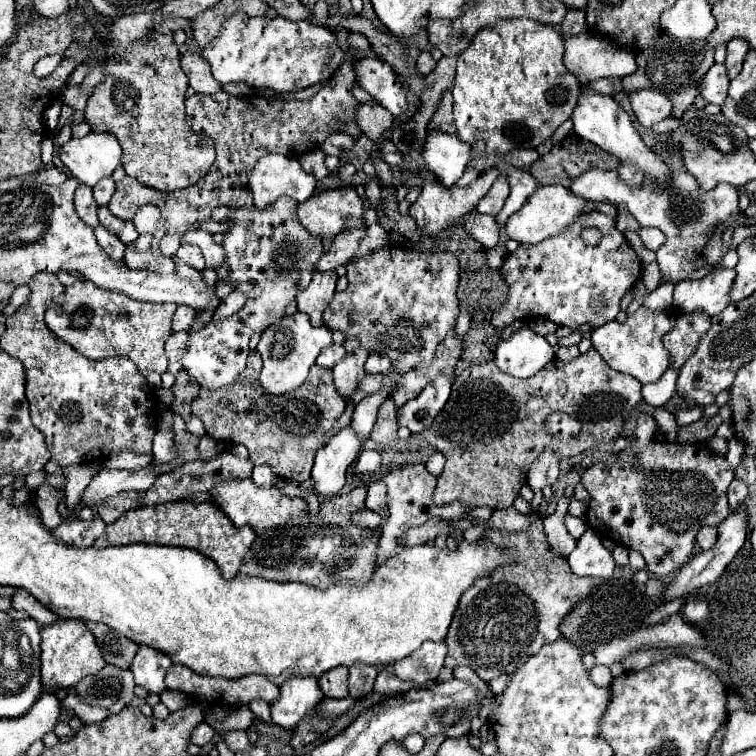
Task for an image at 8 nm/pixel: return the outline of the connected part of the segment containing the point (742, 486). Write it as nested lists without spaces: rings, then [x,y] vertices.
[[[734,479],[730,483],[730,487],[728,487],[728,503],[730,503],[730,507],[734,509],[734,505],[742,503],[746,499],[746,495],[748,495],[748,485],[744,481],[740,481],[740,479]]]

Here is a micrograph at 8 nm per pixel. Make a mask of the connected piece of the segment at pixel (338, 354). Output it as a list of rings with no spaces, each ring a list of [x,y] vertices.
[[[332,343],[330,347],[326,347],[320,355],[318,355],[318,359],[316,359],[316,365],[320,365],[320,367],[328,367],[328,369],[332,369],[340,359],[344,357],[344,347],[342,345],[336,345],[336,343]]]

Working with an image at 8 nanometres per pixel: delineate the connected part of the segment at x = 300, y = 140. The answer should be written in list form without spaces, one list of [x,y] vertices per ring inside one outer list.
[[[344,63],[338,73],[318,91],[310,101],[266,101],[258,95],[230,97],[224,103],[212,101],[210,95],[192,95],[186,99],[186,121],[192,131],[208,135],[216,143],[216,161],[206,175],[206,185],[192,185],[174,193],[160,193],[144,185],[136,185],[134,177],[124,177],[116,183],[116,193],[112,195],[108,209],[118,219],[132,219],[136,209],[146,203],[160,207],[162,215],[168,219],[170,233],[182,233],[194,223],[210,221],[210,213],[216,207],[252,207],[252,195],[248,191],[248,171],[266,153],[280,153],[298,159],[306,151],[322,145],[322,141],[342,123],[344,131],[352,137],[360,137],[360,129],[354,123],[358,101],[352,95],[352,85],[356,81],[354,69]]]

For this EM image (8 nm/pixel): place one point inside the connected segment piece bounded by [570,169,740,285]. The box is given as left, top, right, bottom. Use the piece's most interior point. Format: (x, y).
(689, 218)

